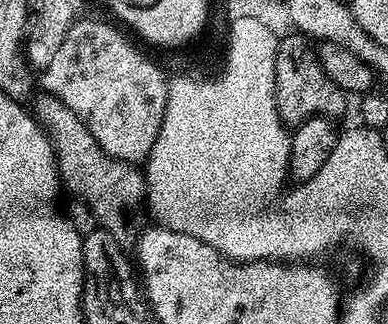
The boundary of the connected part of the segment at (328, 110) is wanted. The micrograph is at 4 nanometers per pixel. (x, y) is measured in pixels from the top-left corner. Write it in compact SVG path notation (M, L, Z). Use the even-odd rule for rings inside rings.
M290 34L294 36L283 35L278 41L278 49L274 55L274 97L276 98L276 110L282 123L287 126L297 126L304 123L310 116L329 116L331 118L339 118L346 112L347 93L340 90L340 86L336 86L336 82L332 82L332 78L328 78L328 74L324 74L324 70L318 61L318 54L315 45L311 43L307 37L301 34Z

